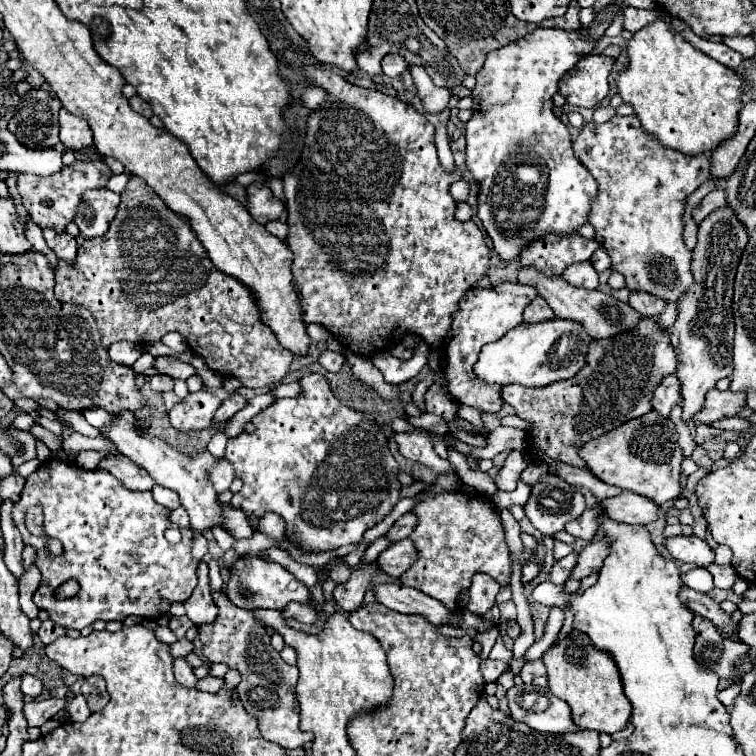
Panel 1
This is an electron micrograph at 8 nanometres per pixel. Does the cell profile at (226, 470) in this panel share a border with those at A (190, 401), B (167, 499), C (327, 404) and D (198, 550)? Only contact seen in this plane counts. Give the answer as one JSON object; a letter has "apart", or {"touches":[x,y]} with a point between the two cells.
{"A":"apart","B":"apart","C":{"touches":[231,465]},"D":"apart"}

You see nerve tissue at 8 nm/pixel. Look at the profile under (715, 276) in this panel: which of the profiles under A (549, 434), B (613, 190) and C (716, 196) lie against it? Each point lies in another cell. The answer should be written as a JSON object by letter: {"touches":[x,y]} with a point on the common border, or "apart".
{"A":{"touches":[673,351]},"B":{"touches":[692,276]},"C":{"touches":[713,211]}}

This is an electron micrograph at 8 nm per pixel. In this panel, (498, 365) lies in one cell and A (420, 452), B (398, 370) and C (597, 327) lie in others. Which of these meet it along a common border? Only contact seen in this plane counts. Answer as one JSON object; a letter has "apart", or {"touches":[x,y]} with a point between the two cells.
{"A":"apart","B":"apart","C":{"touches":[576,322]}}

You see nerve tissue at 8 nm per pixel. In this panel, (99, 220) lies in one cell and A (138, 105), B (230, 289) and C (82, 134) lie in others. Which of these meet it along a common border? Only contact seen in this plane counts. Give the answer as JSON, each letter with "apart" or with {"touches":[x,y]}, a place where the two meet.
{"A":"apart","B":{"touches":[110,223]},"C":"apart"}

